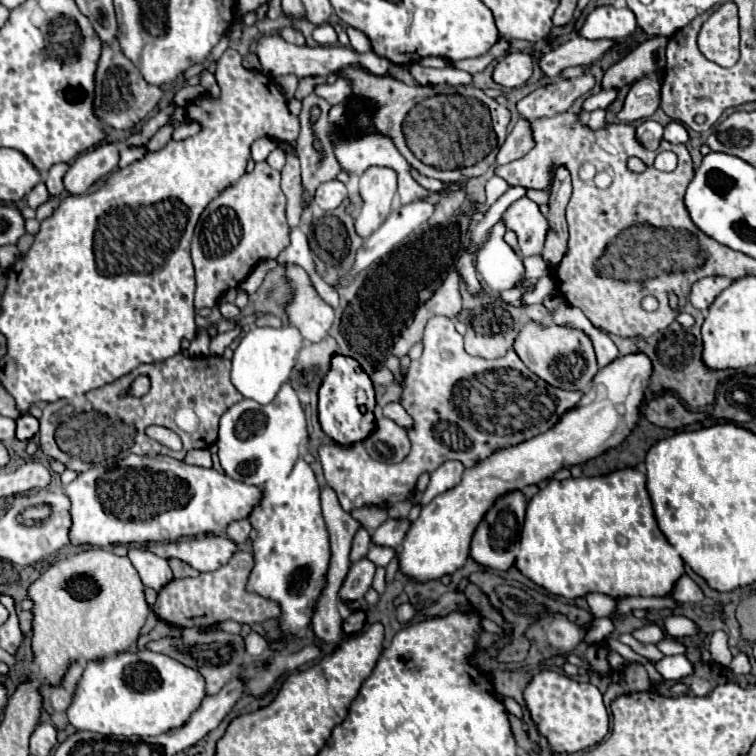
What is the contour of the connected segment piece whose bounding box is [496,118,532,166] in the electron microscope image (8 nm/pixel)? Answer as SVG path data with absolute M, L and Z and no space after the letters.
M520 118L516 122L516 126L512 128L512 132L508 134L506 142L502 144L502 148L496 156L496 166L508 164L510 160L516 160L516 158L522 158L530 148L532 148L532 136L530 136L526 122Z

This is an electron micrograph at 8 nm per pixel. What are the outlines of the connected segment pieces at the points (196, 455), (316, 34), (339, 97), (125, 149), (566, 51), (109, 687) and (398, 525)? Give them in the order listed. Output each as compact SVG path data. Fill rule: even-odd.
M206 448L202 450L190 450L184 458L186 464L194 464L194 466L202 466L202 468L210 468L212 460L210 460L210 452Z
M326 23L317 26L313 32L313 39L319 45L336 45L338 43L338 36L333 26Z
M342 76L334 84L318 84L318 86L314 86L314 94L322 96L330 104L338 104L338 102L344 102L350 96L352 86L354 86L352 80Z
M120 144L120 164L118 164L118 166L120 166L120 168L126 168L126 166L132 164L134 160L140 160L144 154L146 154L144 148L134 150L134 148L126 146L126 144Z
M576 36L552 50L534 50L534 58L552 80L558 80L562 70L570 66L590 66L600 62L600 58L616 44L616 40L588 40Z
M140 650L140 652L122 652L116 656L108 656L100 662L88 662L82 674L82 682L78 682L78 690L74 694L74 702L66 710L68 722L78 730L90 730L106 736L158 736L172 728L182 726L202 704L206 698L206 680L194 668L184 666L182 662L170 658L162 652Z
M388 518L378 530L372 532L372 544L376 546L386 546L386 548L398 548L406 536L408 530L408 520L394 520Z

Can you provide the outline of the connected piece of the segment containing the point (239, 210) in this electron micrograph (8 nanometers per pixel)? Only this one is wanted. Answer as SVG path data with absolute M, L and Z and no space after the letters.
M258 162L254 172L216 196L200 214L192 240L192 262L196 268L196 310L214 308L216 300L230 288L238 288L252 268L266 258L276 260L290 244L286 220L286 198L280 190L280 172Z

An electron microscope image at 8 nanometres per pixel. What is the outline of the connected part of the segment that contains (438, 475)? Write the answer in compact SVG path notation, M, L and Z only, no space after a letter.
M448 460L444 462L436 472L432 472L432 478L430 478L430 484L426 488L426 492L422 494L422 500L419 501L421 505L426 505L434 496L454 488L460 478L462 478L462 472L464 472L464 466L460 462L454 462L454 460Z

